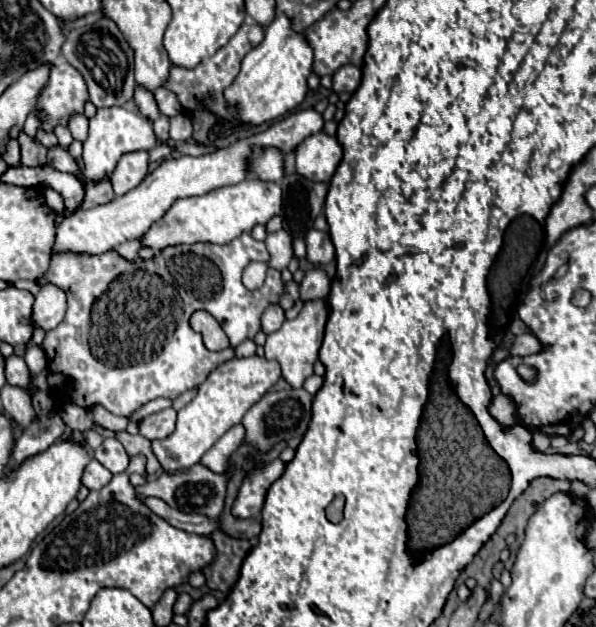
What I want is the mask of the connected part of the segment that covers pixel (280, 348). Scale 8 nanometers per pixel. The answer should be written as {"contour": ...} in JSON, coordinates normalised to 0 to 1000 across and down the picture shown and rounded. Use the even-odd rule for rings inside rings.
{"contour":[[[522,480],[512,483],[502,506],[478,512],[475,522],[455,534],[448,534],[445,547],[445,573],[458,573],[471,582],[471,601],[492,617],[502,620],[508,608],[525,598],[525,579],[535,573],[535,553],[542,544],[542,525],[545,525],[545,509],[552,502],[552,493],[545,480]]]}

